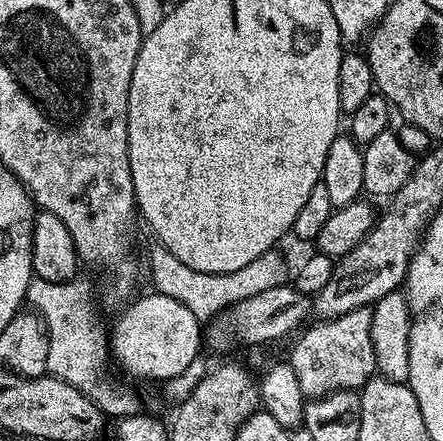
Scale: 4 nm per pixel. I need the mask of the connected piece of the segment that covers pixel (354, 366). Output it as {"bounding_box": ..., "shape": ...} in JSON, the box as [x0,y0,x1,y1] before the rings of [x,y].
{"bounding_box":[288,307,376,399],"shape":[[[371,307],[356,308],[352,312],[344,312],[344,316],[318,320],[313,324],[315,326],[307,325],[297,335],[298,343],[288,355],[289,364],[296,372],[296,380],[300,380],[303,395],[311,399],[323,398],[337,390],[361,391],[376,374],[376,356],[372,352]]]}

